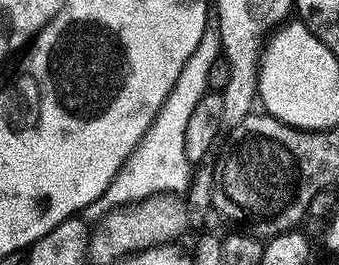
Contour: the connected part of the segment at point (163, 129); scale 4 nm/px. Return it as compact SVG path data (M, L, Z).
M206 28L205 34L199 39L199 45L195 51L191 51L191 57L187 63L183 63L183 71L179 71L179 79L175 79L175 87L167 95L163 107L155 115L151 127L143 135L143 139L131 151L131 155L123 163L123 167L111 179L107 191L95 199L79 216L86 223L96 223L106 213L117 209L120 205L132 205L135 201L142 201L147 197L155 197L159 193L184 194L189 180L193 177L194 162L187 159L187 153L183 151L183 142L187 136L187 123L191 119L191 111L195 111L195 103L203 99L203 95L209 89L209 76L211 67L222 56L221 37L216 28Z

